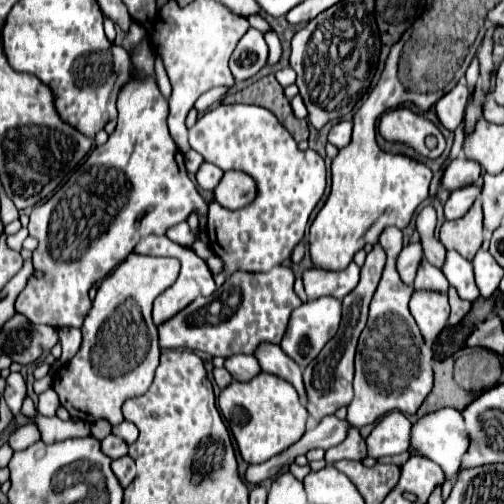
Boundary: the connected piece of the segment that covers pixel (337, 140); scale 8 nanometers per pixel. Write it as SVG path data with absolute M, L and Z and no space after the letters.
M343 120L339 124L335 124L329 132L329 142L337 148L343 148L349 144L351 140L351 128L353 128L353 122L351 120Z

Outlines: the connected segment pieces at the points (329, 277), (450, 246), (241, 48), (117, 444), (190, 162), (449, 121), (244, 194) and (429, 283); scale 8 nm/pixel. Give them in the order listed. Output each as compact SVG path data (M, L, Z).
M351 262L345 270L333 272L325 268L309 268L303 272L303 286L309 300L321 296L345 298L359 284L359 266Z
M479 198L465 216L443 224L441 244L447 250L457 250L465 260L471 260L477 254L483 244L483 212Z
M249 28L245 36L239 40L233 56L231 56L231 72L237 82L249 80L255 76L267 62L267 44L263 34L255 28Z
M109 434L109 436L101 442L101 450L103 450L111 460L115 460L115 458L127 454L127 444L125 444L123 440L119 440L117 436L111 436L111 434Z
M189 150L189 152L185 154L185 164L187 164L187 172L189 172L189 176L193 176L193 174L199 170L201 162L203 162L203 156L201 156L199 152Z
M457 84L453 90L449 90L449 92L447 92L441 100L437 100L437 104L433 106L435 112L437 112L439 122L441 122L447 130L455 130L455 128L461 124L463 112L465 112L465 106L467 106L467 98L469 98L467 86Z
M225 172L219 188L213 190L213 200L227 210L237 210L253 202L255 182L245 172Z
M427 260L421 262L415 278L415 288L417 290L437 290L437 292L447 292L449 284L443 272L435 266L431 266Z

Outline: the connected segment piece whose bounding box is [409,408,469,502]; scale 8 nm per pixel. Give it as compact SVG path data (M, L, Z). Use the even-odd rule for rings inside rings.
M443 408L443 410L429 412L423 418L419 418L417 422L413 422L413 426L411 426L409 452L419 454L427 460L433 460L435 464L439 464L443 468L446 476L445 484L442 486L444 502L451 493L453 479L456 477L457 470L459 470L463 454L467 452L467 446L469 446L469 436L465 432L465 422L463 422L463 416L459 414L459 410L455 410L455 408Z

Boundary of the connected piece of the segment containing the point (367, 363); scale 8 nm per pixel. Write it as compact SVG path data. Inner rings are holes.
M387 226L379 234L379 244L387 252L387 264L383 278L373 294L367 328L361 332L357 356L355 356L355 380L353 402L347 406L347 422L361 428L373 424L385 414L399 410L403 414L415 414L433 386L433 350L425 346L425 340L407 308L413 288L405 286L395 270L397 254L403 248L403 234L395 226Z

